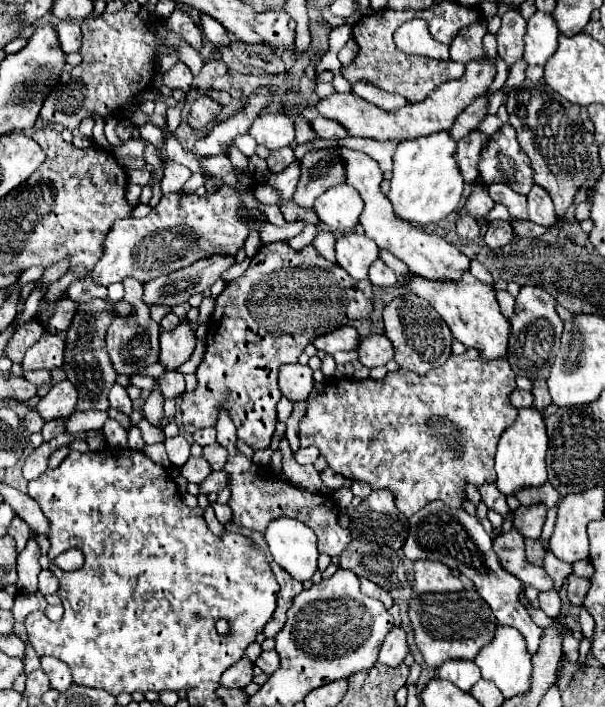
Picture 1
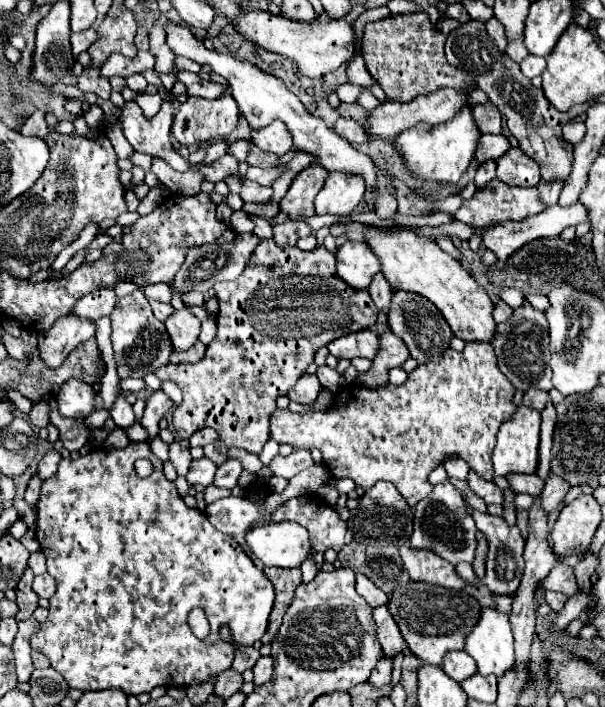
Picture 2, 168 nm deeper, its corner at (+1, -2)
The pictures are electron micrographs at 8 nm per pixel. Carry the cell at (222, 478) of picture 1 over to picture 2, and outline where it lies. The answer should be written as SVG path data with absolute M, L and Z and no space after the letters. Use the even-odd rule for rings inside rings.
M228 459L224 461L218 471L216 471L216 479L214 485L216 487L224 487L224 489L234 489L238 483L238 477L242 473L242 465L238 459Z

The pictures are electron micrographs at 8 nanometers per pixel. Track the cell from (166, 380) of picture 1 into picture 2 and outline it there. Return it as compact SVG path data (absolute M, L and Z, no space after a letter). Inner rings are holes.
M154 391L152 397L146 401L146 409L144 409L144 415L140 419L140 425L144 425L146 433L148 433L148 439L154 439L158 435L158 423L160 419L164 417L166 411L170 411L174 405L172 401L164 395L164 391Z

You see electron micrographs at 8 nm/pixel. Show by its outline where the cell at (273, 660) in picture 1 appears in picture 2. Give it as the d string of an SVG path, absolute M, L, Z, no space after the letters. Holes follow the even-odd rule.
M260 657L252 669L254 673L254 685L264 685L272 679L272 669L274 669L274 661L270 657Z

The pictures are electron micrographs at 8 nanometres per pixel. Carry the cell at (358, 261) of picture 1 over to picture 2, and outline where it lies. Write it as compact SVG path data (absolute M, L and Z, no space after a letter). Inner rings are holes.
M346 241L336 251L336 269L342 281L354 289L366 289L372 277L380 271L380 261L366 243Z

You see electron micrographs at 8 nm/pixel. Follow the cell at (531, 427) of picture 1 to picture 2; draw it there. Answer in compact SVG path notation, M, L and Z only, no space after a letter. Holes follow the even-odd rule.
M516 407L512 419L500 425L496 435L496 447L492 455L492 469L496 475L508 473L536 473L538 467L538 443L540 443L540 411L532 407Z

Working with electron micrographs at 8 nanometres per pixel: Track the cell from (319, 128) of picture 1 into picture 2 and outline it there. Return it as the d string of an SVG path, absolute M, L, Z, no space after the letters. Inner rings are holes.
M340 117L340 119L336 121L334 131L336 131L342 139L346 139L346 141L350 141L350 143L362 145L362 143L368 141L368 135L366 135L364 125L358 123L358 121L354 121L354 119L350 119L350 117Z

